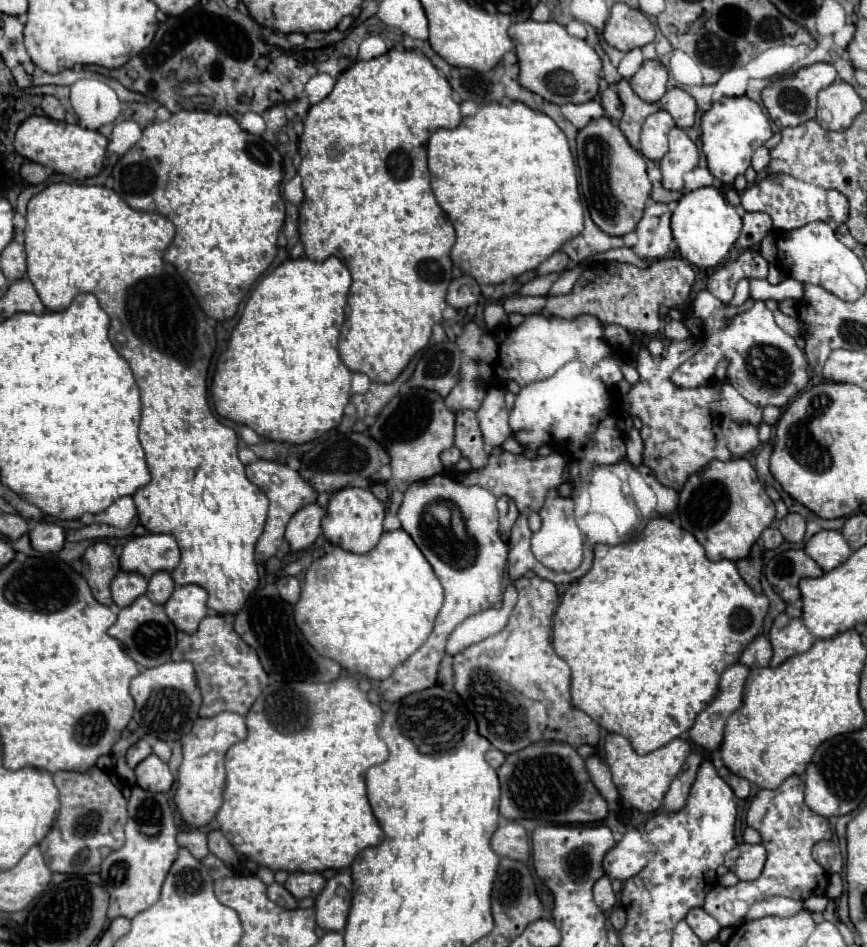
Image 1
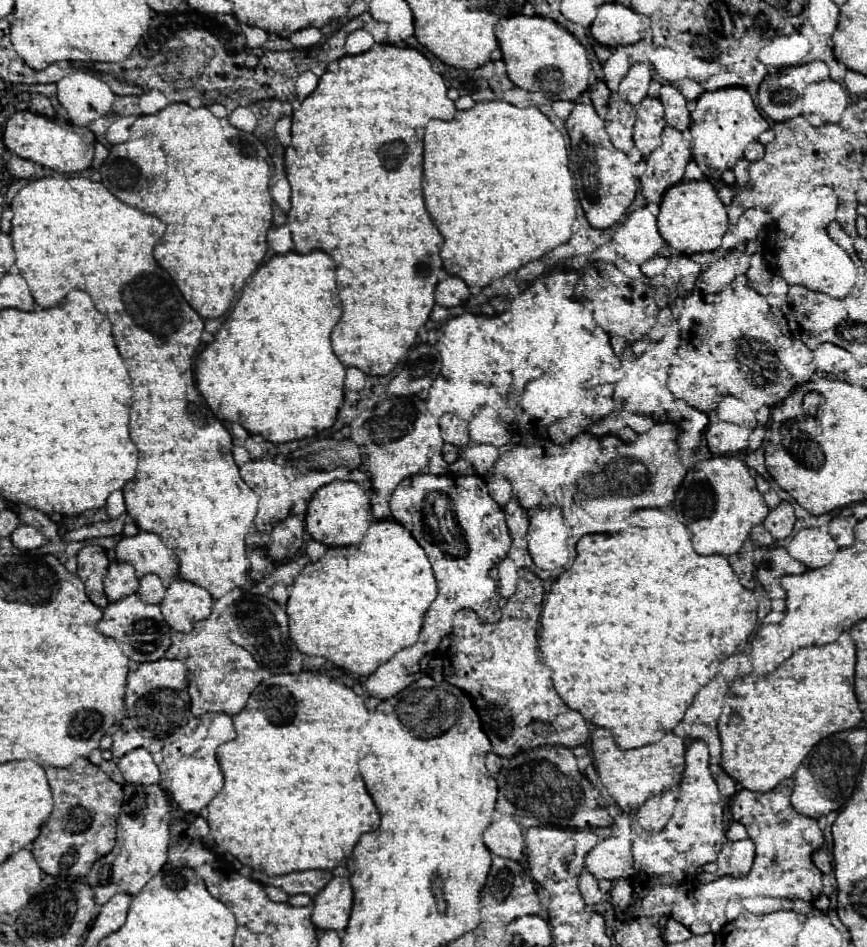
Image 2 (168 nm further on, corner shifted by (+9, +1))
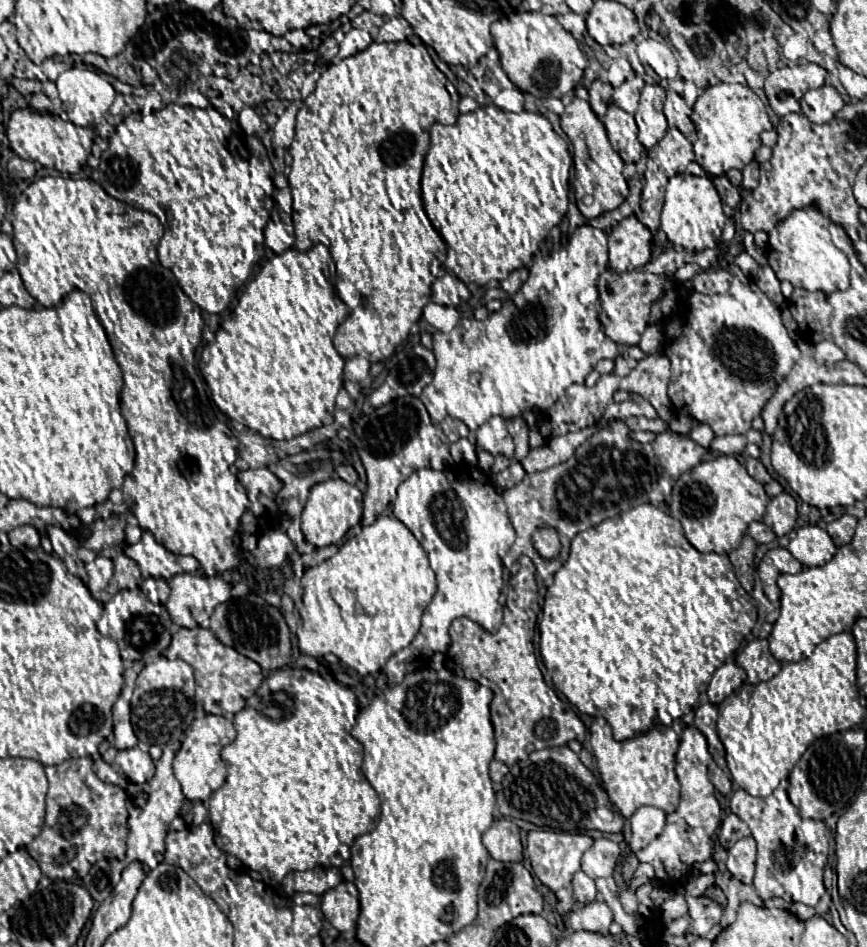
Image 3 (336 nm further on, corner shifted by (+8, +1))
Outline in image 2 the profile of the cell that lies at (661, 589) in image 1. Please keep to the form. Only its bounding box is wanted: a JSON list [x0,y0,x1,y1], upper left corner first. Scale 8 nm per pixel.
[539,508,757,750]

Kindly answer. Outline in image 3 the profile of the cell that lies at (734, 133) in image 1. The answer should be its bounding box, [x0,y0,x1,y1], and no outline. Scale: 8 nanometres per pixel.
[692,84,772,176]

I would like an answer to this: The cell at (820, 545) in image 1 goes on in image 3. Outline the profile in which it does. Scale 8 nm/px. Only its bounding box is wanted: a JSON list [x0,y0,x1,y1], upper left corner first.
[788,526,836,566]

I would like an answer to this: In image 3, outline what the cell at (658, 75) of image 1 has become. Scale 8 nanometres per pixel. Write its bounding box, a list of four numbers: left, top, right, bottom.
[612,76,644,114]

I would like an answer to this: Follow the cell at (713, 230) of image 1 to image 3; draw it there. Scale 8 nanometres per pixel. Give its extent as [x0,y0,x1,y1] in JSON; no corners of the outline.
[660,174,726,252]

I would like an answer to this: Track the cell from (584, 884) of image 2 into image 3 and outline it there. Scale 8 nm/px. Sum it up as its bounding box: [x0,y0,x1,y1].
[572,872,598,904]

